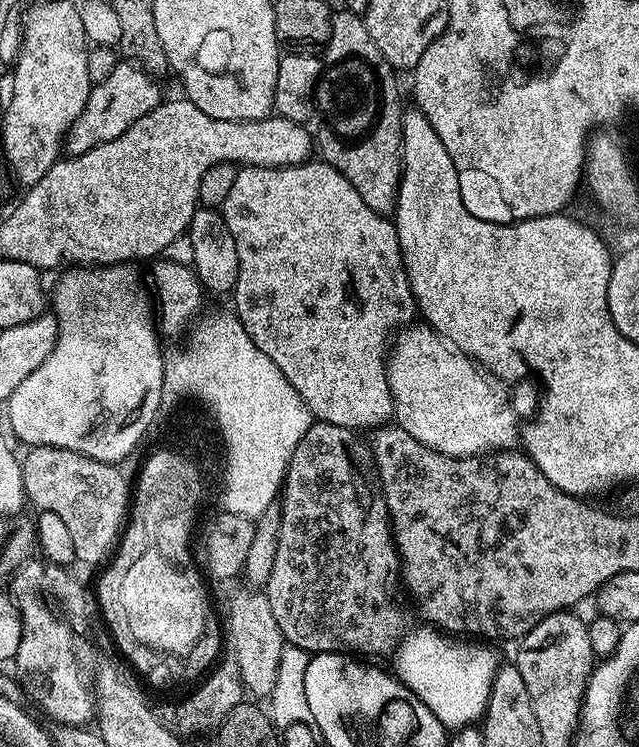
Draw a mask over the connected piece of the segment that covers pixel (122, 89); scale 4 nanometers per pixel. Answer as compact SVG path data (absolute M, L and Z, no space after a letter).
M117 62L106 82L93 84L90 94L86 98L86 106L82 114L72 124L66 137L66 152L68 156L81 156L94 146L102 142L114 142L118 134L126 134L142 114L150 114L154 106L162 103L160 88L156 85L157 77L153 73L145 72L135 62Z

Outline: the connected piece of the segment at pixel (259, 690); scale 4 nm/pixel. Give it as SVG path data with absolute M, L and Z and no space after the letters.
M248 590L252 592L240 592L236 597L232 600L232 605L228 608L228 620L226 616L226 640L230 643L230 651L232 651L236 657L238 658L238 670L242 670L242 682L244 683L245 693L249 697L252 698L260 698L256 696L264 696L264 698L271 697L272 691L274 690L274 686L276 685L276 679L278 678L278 662L282 658L282 650L286 647L286 641L284 636L280 632L280 627L278 626L278 622L274 622L274 610L270 610L270 602L268 601L267 595L263 591L260 590Z

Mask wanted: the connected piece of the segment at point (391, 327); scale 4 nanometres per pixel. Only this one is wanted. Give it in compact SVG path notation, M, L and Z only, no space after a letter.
M305 162L295 164L289 168L253 168L244 166L237 171L234 178L234 186L223 206L224 221L230 226L230 234L234 234L234 246L238 246L238 282L234 289L236 296L236 308L234 315L240 319L246 334L282 370L286 382L298 390L300 397L306 402L306 406L312 411L317 421L325 420L334 426L342 426L353 430L368 428L375 430L389 423L393 415L392 394L388 381L388 353L390 351L390 337L397 330L413 323L417 319L418 309L416 299L410 286L410 278L404 269L402 250L398 242L395 223L385 213L370 210L366 202L362 202L362 194L350 186L334 166L323 162Z

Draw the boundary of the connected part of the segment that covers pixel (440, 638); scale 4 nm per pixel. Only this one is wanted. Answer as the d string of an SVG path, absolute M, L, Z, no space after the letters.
M426 626L424 630L420 630L418 632L409 631L407 635L405 635L404 639L400 641L396 646L396 650L394 653L394 659L396 659L396 668L394 667L394 675L397 680L401 680L401 682L410 689L410 691L416 695L416 697L421 700L423 704L426 706L430 706L430 714L434 714L438 718L438 722L442 722L444 724L445 729L448 730L459 730L462 728L467 728L469 726L475 725L477 721L483 717L484 712L488 709L488 699L490 698L490 690L494 686L494 678L496 677L496 672L500 669L502 660L501 657L496 657L496 652L484 642L477 642L472 638L457 638L452 634L445 634L443 631L437 630L435 627Z

